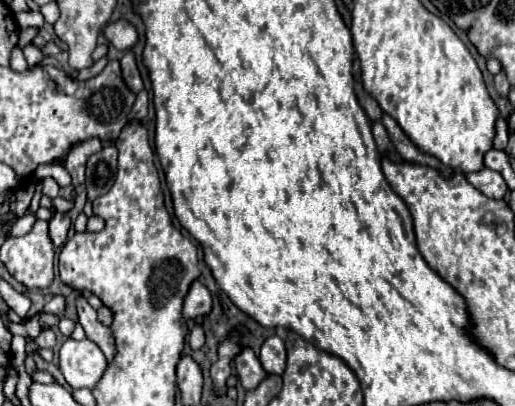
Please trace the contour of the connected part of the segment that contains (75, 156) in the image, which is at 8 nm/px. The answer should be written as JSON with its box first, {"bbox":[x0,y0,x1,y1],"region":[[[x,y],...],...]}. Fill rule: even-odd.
{"bbox":[63,138,103,186],"region":[[[91,138],[91,140],[85,140],[83,144],[75,146],[75,148],[67,154],[63,166],[65,166],[67,172],[71,174],[73,186],[79,186],[79,184],[85,182],[85,164],[87,164],[89,156],[95,154],[95,152],[101,152],[101,148],[103,148],[103,146],[101,146],[101,140],[99,140],[99,138]]]}

